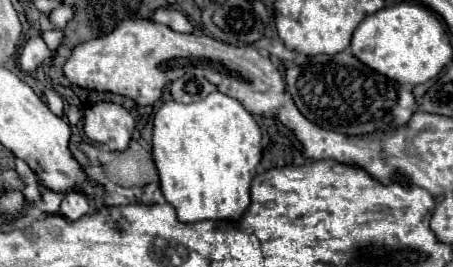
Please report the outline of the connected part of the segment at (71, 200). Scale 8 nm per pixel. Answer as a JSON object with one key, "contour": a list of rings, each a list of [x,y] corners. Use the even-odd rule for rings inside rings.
{"contour":[[[67,193],[61,203],[61,215],[71,221],[77,221],[89,213],[89,199],[83,193]]]}

